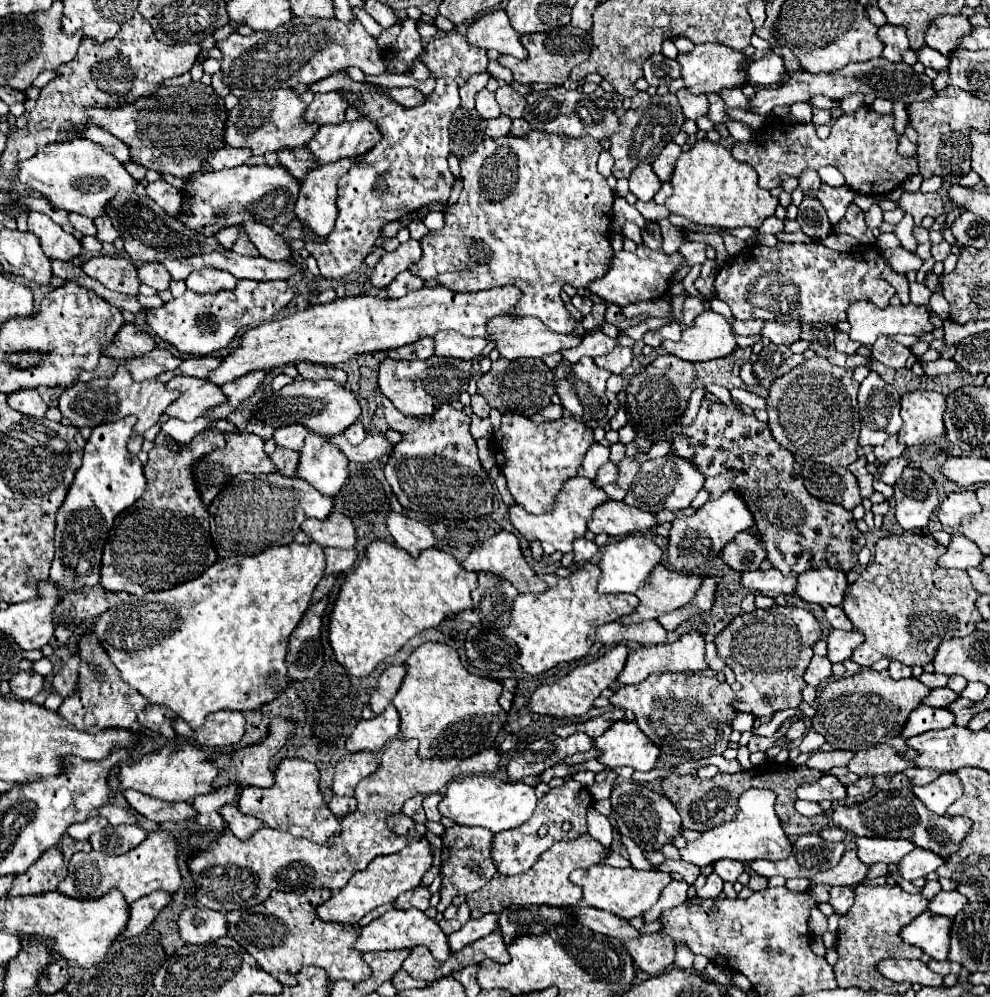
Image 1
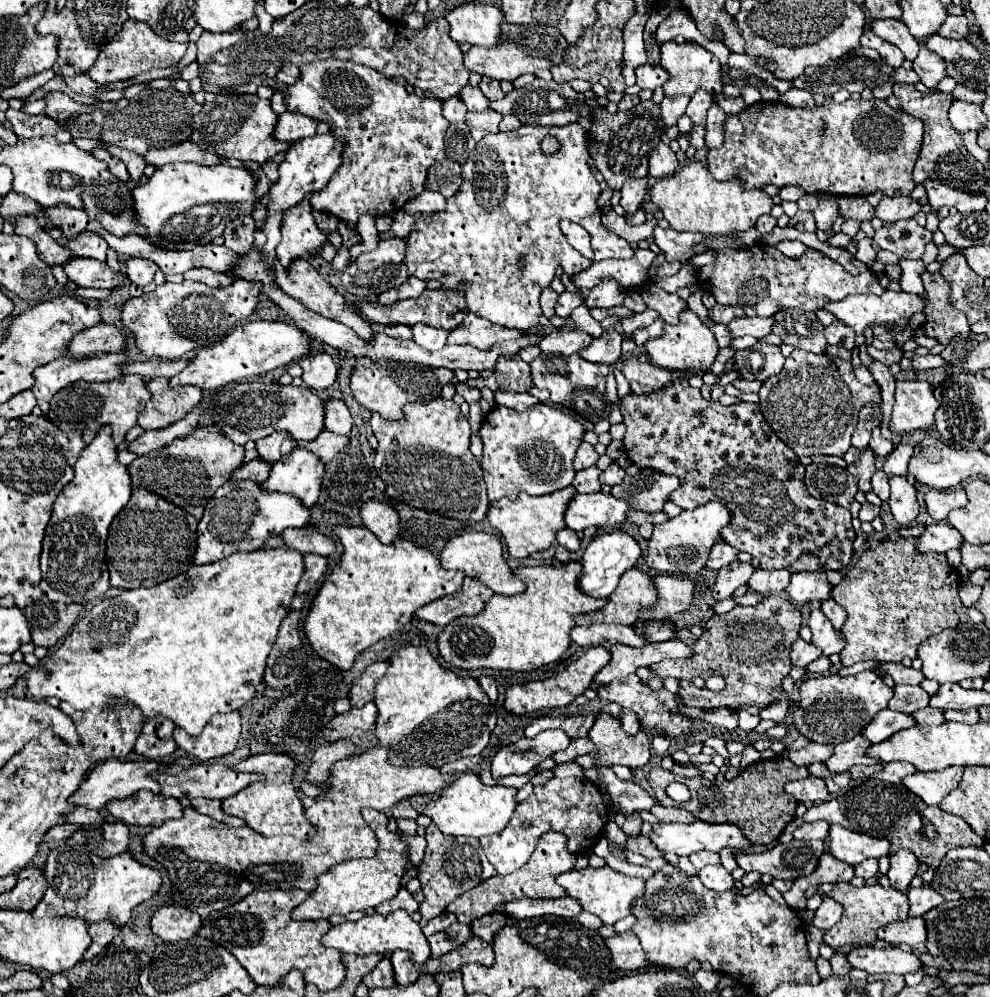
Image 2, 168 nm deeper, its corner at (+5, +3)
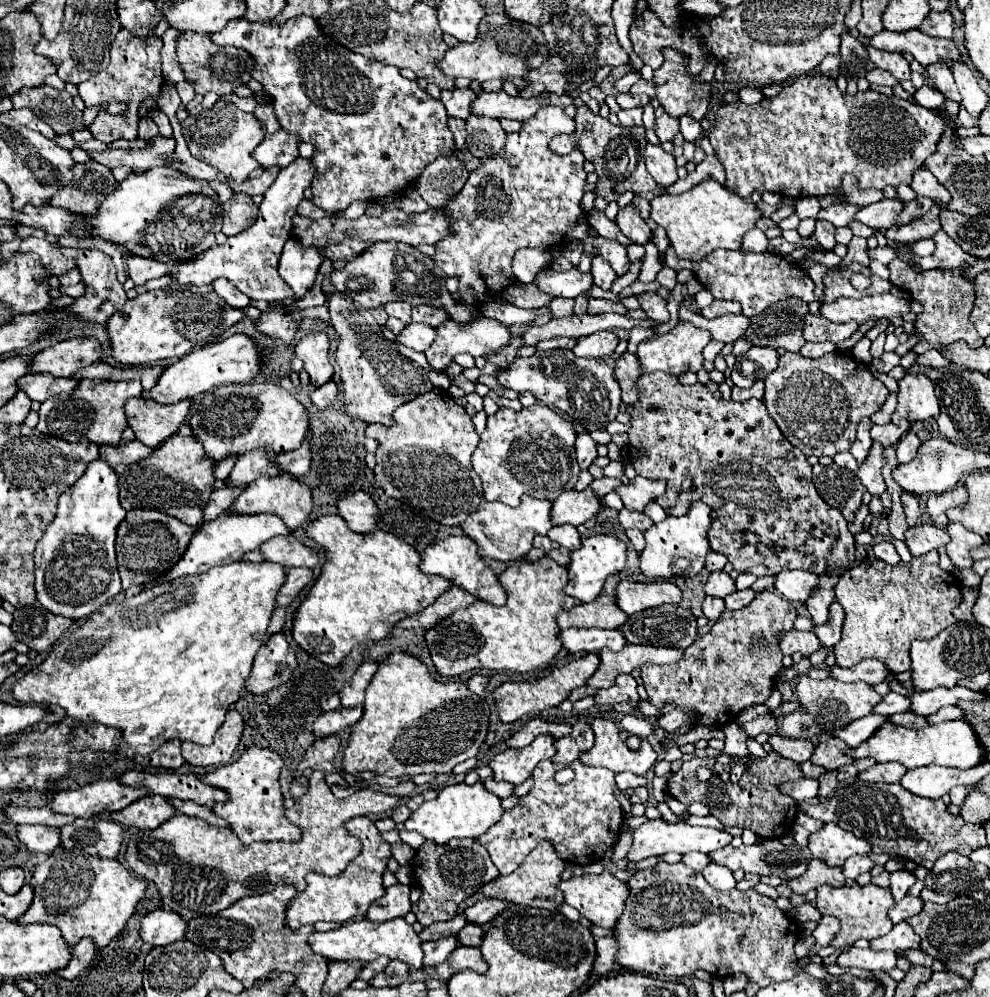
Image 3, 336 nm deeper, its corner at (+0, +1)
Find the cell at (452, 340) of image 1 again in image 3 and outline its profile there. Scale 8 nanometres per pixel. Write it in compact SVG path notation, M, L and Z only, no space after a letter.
M408 324L396 338L416 352L426 352L426 348L430 348L436 338L436 330L428 324Z

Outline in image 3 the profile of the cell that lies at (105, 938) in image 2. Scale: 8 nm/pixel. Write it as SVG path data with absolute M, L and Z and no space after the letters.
M84 938L80 940L76 946L74 946L74 960L70 960L70 964L62 970L62 972L56 972L58 976L66 978L66 980L74 980L82 970L88 968L88 964L92 962L92 958L96 956L96 944L92 938Z

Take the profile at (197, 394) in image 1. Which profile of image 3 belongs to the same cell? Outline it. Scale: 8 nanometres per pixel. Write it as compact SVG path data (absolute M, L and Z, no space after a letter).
M134 396L126 402L126 416L128 424L134 430L136 438L146 446L160 446L166 438L178 432L180 424L184 422L192 400L182 400L178 404L160 404L152 398Z

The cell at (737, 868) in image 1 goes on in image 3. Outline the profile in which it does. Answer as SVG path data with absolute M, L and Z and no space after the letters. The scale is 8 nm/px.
M690 852L690 854L684 854L682 856L682 862L698 872L702 872L708 864L710 864L710 858L706 854L698 854L698 852Z

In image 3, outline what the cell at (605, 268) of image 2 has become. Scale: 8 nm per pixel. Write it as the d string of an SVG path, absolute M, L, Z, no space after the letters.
M572 268L568 272L538 272L536 280L538 288L542 292L548 292L552 296L564 296L564 298L576 298L580 294L586 294L594 286L594 278L588 272L580 272L578 268Z

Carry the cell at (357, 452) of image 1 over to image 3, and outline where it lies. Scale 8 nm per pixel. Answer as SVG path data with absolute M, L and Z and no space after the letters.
M310 440L304 442L300 448L286 452L286 454L278 454L276 456L276 464L282 466L282 470L290 476L298 474L304 476L310 470L312 464L312 448L310 448Z

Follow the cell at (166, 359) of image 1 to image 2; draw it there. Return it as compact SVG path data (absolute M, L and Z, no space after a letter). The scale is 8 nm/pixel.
M105 354L101 358L85 358L85 360L71 360L71 358L55 358L53 362L37 368L33 372L35 384L33 394L37 400L51 400L55 392L73 384L77 380L85 382L107 382L121 376L121 364L125 362L125 354Z

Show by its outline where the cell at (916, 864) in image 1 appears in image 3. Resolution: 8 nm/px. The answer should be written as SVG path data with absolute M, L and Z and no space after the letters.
M898 870L898 872L892 872L890 874L890 890L892 890L892 896L896 902L900 902L908 890L912 888L912 884L916 882L916 876L914 872L910 870Z

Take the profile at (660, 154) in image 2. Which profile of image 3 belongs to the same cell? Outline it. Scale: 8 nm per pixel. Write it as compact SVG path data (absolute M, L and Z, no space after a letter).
M648 144L648 146L646 146L644 162L646 162L646 168L648 168L648 172L652 174L652 178L656 180L658 186L668 188L668 186L672 186L672 184L678 180L674 156L666 154L660 146Z

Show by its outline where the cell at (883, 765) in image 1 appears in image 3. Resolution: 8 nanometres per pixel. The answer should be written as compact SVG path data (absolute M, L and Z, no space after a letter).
M830 738L826 742L820 742L814 750L814 756L810 758L814 764L826 768L826 770L838 770L844 764L852 764L854 758L850 758L846 752L850 746L840 738Z

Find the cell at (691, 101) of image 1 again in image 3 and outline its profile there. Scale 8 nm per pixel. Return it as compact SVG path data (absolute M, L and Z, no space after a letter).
M656 108L656 134L660 142L670 142L680 132L680 120L668 116L664 108Z

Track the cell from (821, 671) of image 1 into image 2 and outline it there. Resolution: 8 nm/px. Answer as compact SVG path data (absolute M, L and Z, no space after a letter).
M797 638L797 642L793 642L791 646L791 664L805 668L809 662L817 660L821 656L821 650L817 650L817 646L813 646L811 642L805 642L803 638Z

